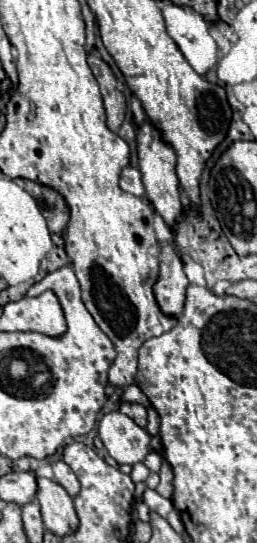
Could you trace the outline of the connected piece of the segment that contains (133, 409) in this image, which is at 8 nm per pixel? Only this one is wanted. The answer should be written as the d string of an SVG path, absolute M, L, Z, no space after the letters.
M121 402L119 412L125 412L135 424L141 424L141 428L147 426L147 410L141 404L135 402Z

